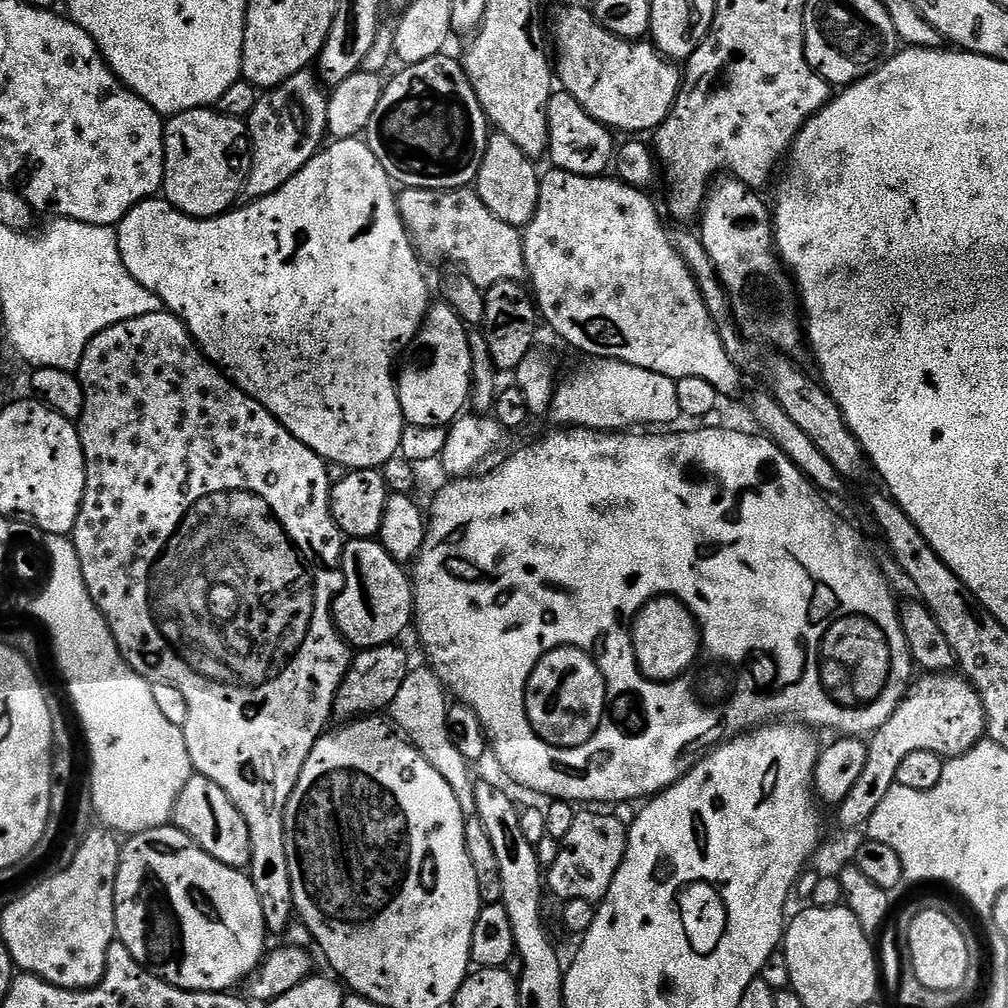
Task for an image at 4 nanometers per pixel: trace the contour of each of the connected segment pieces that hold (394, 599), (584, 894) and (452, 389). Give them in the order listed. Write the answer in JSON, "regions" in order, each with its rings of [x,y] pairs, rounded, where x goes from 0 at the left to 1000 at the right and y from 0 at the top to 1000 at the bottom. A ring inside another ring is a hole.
{"regions":[[[[346,535],[337,555],[341,579],[329,597],[329,614],[338,631],[350,644],[374,643],[396,636],[411,615],[409,576],[402,561],[397,560],[376,538],[376,535]]],[[[599,804],[572,805],[569,819],[565,819],[565,827],[555,834],[554,851],[548,861],[542,865],[542,881],[553,889],[556,895],[575,891],[594,895],[605,883],[605,875],[609,875],[609,867],[613,867],[613,859],[617,859],[617,851],[623,838],[623,822],[620,814],[611,810],[602,810]]],[[[434,300],[426,305],[411,338],[412,344],[417,344],[425,352],[425,361],[405,365],[395,373],[397,402],[405,421],[438,425],[447,422],[465,404],[468,359],[464,327],[465,322],[460,321],[444,302]]]]}

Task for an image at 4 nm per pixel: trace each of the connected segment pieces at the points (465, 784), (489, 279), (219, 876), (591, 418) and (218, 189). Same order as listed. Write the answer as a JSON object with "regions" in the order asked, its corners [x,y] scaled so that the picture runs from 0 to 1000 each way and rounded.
{"regions":[[[[410,662],[405,668],[403,677],[399,677],[395,689],[387,703],[388,717],[403,731],[406,738],[409,738],[442,772],[446,784],[450,784],[450,792],[454,792],[454,800],[458,800],[461,808],[468,808],[472,805],[470,796],[470,784],[472,774],[468,770],[469,759],[458,748],[454,748],[454,740],[446,736],[446,724],[444,723],[444,704],[446,701],[446,690],[440,681],[440,676],[434,673],[428,662]]],[[[467,186],[449,187],[446,190],[426,187],[402,187],[394,193],[393,203],[405,233],[418,251],[438,250],[452,262],[457,262],[459,273],[466,275],[477,288],[489,286],[494,280],[519,279],[524,272],[520,255],[520,235],[517,227],[498,220],[478,200],[478,196]]],[[[164,819],[161,821],[154,821],[153,823],[145,823],[144,825],[128,828],[126,832],[122,834],[119,843],[119,858],[117,859],[115,878],[113,879],[115,933],[118,934],[118,936],[123,937],[125,942],[129,942],[129,946],[134,949],[138,949],[141,942],[145,942],[145,918],[149,894],[153,887],[155,898],[161,900],[161,913],[166,916],[167,923],[170,923],[173,926],[169,940],[165,942],[165,947],[169,950],[169,954],[160,953],[158,960],[162,965],[162,972],[169,978],[180,980],[186,984],[224,984],[233,981],[233,976],[241,977],[246,969],[249,968],[252,961],[258,957],[259,952],[262,951],[264,947],[264,939],[262,940],[264,922],[262,919],[262,912],[260,911],[260,895],[256,895],[256,883],[252,883],[252,875],[250,874],[249,868],[247,868],[245,864],[224,859],[220,855],[216,855],[216,851],[204,847],[204,843],[200,843],[195,839],[191,833],[180,823],[180,821]]],[[[584,356],[583,361],[571,365],[560,378],[551,382],[548,402],[545,403],[543,416],[548,416],[552,423],[565,425],[587,425],[590,429],[613,429],[631,427],[634,421],[667,421],[676,416],[673,403],[673,387],[671,378],[657,371],[649,371],[649,367],[637,367],[637,363],[625,363],[612,357]]],[[[209,106],[179,111],[170,116],[163,125],[162,197],[186,214],[194,214],[198,218],[206,218],[209,214],[220,214],[239,197],[242,181],[246,178],[247,162],[248,144],[246,124],[243,120],[228,117]]]]}

